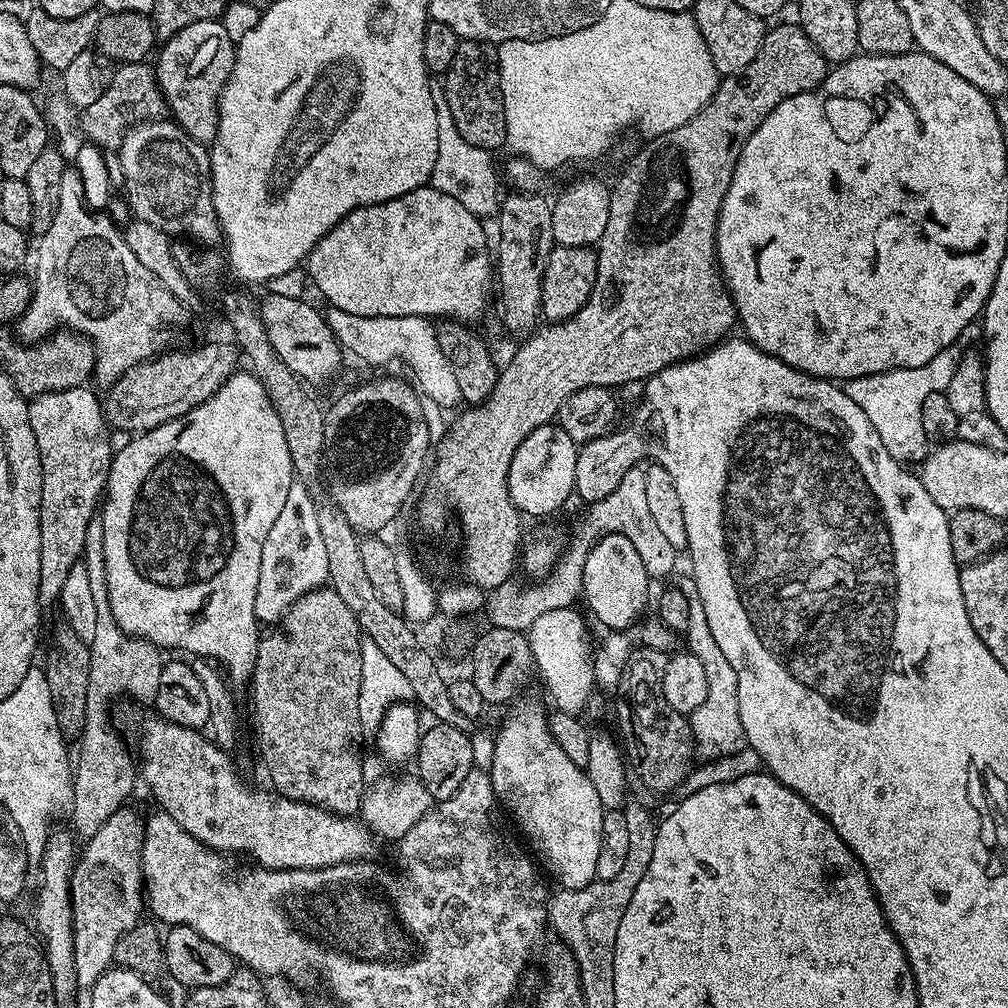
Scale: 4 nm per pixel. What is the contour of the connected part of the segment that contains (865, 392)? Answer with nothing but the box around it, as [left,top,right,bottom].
[843,364,933,462]

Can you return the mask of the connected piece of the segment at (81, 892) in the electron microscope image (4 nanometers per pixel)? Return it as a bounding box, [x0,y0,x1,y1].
[72,810,146,990]

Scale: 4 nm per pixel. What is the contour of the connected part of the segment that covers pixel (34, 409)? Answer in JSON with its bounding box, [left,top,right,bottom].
[28,387,114,605]

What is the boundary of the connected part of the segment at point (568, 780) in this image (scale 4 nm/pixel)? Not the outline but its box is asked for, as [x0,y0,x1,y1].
[490,704,600,889]

